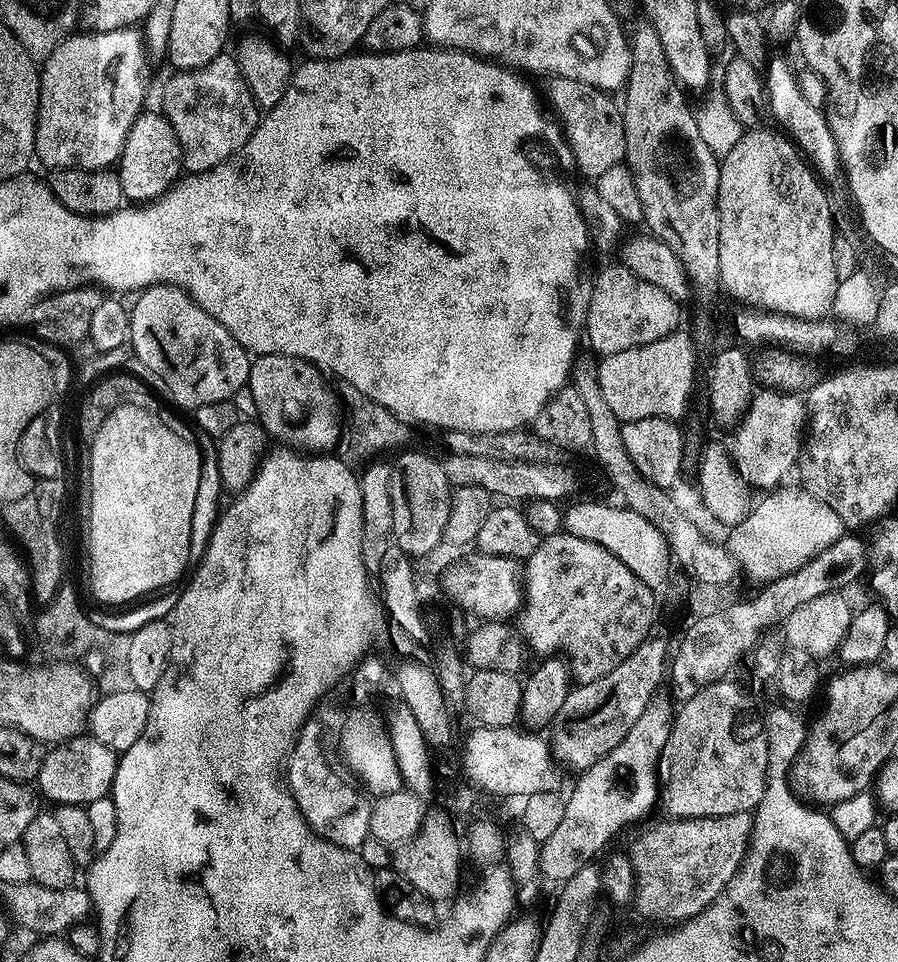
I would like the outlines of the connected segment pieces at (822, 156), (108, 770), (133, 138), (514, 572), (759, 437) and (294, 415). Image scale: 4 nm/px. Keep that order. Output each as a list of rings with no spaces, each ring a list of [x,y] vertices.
[[[776,60],[772,65],[770,64],[767,65],[767,68],[769,67],[768,76],[766,72],[766,104],[769,109],[772,107],[773,118],[781,124],[777,125],[787,133],[792,143],[800,149],[816,175],[825,181],[834,179],[835,176],[838,176],[840,168],[839,156],[827,117],[821,109],[810,106],[810,102],[802,98],[802,92],[798,90],[794,68],[791,68],[784,60]]]
[[[90,734],[71,736],[49,747],[44,753],[42,770],[38,777],[38,792],[41,797],[52,800],[53,805],[82,804],[87,806],[98,798],[109,795],[112,791],[116,773],[117,753]]]
[[[141,111],[140,117],[130,126],[130,134],[126,134],[118,161],[124,199],[128,202],[155,202],[180,179],[184,166],[182,146],[178,142],[178,134],[174,134],[174,126],[170,126],[163,111],[148,111]]]
[[[477,555],[477,560],[471,564],[468,560],[456,560],[444,572],[444,577],[441,578],[440,584],[444,587],[444,592],[456,604],[461,604],[468,612],[473,612],[474,615],[480,616],[481,621],[496,622],[501,618],[508,616],[517,611],[522,604],[522,584],[518,579],[518,564],[515,560],[507,560],[501,556],[485,556]]]
[[[760,390],[735,429],[730,455],[749,489],[775,490],[785,483],[784,475],[797,467],[802,455],[802,437],[806,432],[806,404],[791,392]]]
[[[256,356],[255,359],[252,360],[246,386],[250,390],[250,394],[254,394],[254,402],[258,406],[258,410],[256,411],[258,423],[271,439],[273,436],[274,439],[281,440],[281,442],[284,443],[281,445],[287,446],[289,449],[295,450],[301,454],[328,454],[339,445],[342,437],[342,401],[338,395],[337,389],[335,387],[331,388],[328,383],[330,383],[329,377],[308,360],[303,360],[297,356]]]

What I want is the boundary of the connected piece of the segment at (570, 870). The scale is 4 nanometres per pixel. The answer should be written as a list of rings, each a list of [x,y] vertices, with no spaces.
[[[653,697],[638,718],[631,726],[622,740],[610,752],[581,773],[571,794],[567,795],[564,814],[561,823],[550,834],[550,837],[541,841],[538,850],[538,869],[541,877],[545,879],[563,882],[573,877],[578,870],[587,867],[592,858],[618,833],[620,830],[640,819],[642,819],[660,798],[659,764],[664,752],[665,744],[672,732],[672,717],[674,715],[674,704],[669,698]]]

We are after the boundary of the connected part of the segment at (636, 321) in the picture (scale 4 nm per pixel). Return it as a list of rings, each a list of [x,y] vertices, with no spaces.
[[[613,262],[596,276],[592,288],[588,292],[588,313],[584,319],[583,331],[588,336],[588,344],[603,358],[610,354],[622,354],[622,350],[630,350],[634,346],[646,346],[650,342],[658,342],[658,338],[666,338],[681,327],[681,305],[666,290],[658,290],[658,286],[650,286],[642,278],[638,278],[629,268],[619,262]]]

